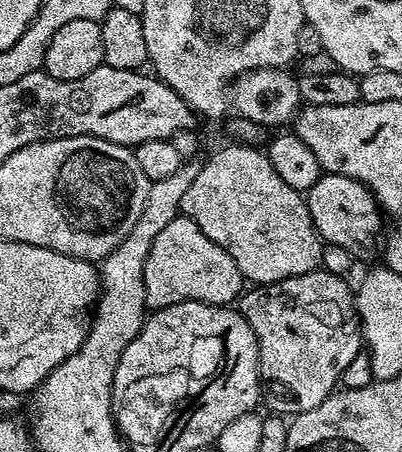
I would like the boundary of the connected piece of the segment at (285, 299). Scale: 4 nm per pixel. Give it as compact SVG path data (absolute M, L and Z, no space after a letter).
M320 267L314 269L311 273L305 275L297 275L289 279L281 279L276 285L256 285L248 288L241 297L241 312L243 318L249 323L249 327L253 327L253 335L257 339L257 347L259 348L259 375L264 382L272 381L275 385L287 389L287 393L291 396L291 401L279 401L275 405L274 412L279 415L294 415L296 413L304 413L313 407L320 405L326 397L336 392L337 386L343 380L343 372L345 367L349 367L349 363L353 363L353 359L357 359L357 355L364 348L363 330L361 328L361 318L355 308L355 297L353 289L347 286L348 282L342 277L327 272L326 269Z

